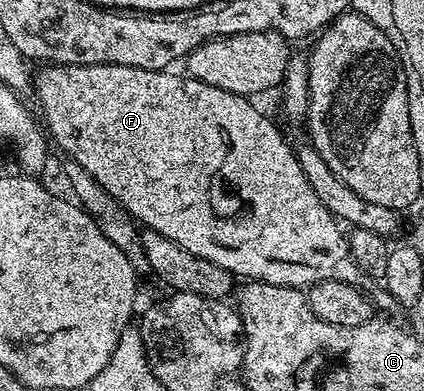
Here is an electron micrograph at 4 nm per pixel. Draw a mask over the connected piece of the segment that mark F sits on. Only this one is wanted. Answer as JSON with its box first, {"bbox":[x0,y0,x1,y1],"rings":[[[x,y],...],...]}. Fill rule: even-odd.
{"bbox":[33,64,373,292],"rings":[[[47,64],[42,67],[43,70],[39,75],[34,75],[33,78],[33,94],[39,97],[39,106],[43,109],[43,118],[47,121],[45,123],[46,133],[49,135],[50,141],[55,142],[64,150],[63,154],[68,158],[72,158],[81,167],[85,168],[89,175],[93,176],[93,180],[97,182],[113,198],[113,200],[120,203],[123,209],[131,216],[132,219],[140,227],[152,230],[153,232],[161,232],[161,236],[165,236],[173,244],[177,244],[181,248],[185,248],[185,252],[193,252],[193,256],[198,258],[204,258],[205,260],[213,260],[213,264],[221,264],[221,268],[225,268],[233,276],[240,274],[240,279],[254,280],[257,282],[268,282],[269,284],[277,284],[278,286],[294,286],[296,288],[306,288],[312,286],[315,282],[323,282],[327,278],[335,278],[338,282],[344,282],[350,286],[358,286],[360,290],[367,292],[370,291],[370,286],[373,286],[373,279],[368,275],[363,274],[361,268],[354,263],[354,260],[350,256],[350,248],[348,246],[348,239],[345,237],[344,231],[341,232],[340,223],[337,219],[328,212],[325,208],[325,204],[321,204],[321,200],[317,200],[317,192],[313,192],[313,188],[309,188],[309,180],[305,180],[305,172],[301,172],[301,164],[299,163],[299,155],[293,149],[289,143],[283,139],[283,134],[254,106],[250,97],[242,94],[234,94],[229,92],[225,88],[213,88],[213,84],[205,84],[201,80],[192,78],[190,76],[184,76],[182,73],[171,74],[175,72],[168,72],[167,70],[146,70],[145,68],[133,68],[132,66],[57,66],[54,64]]]}

